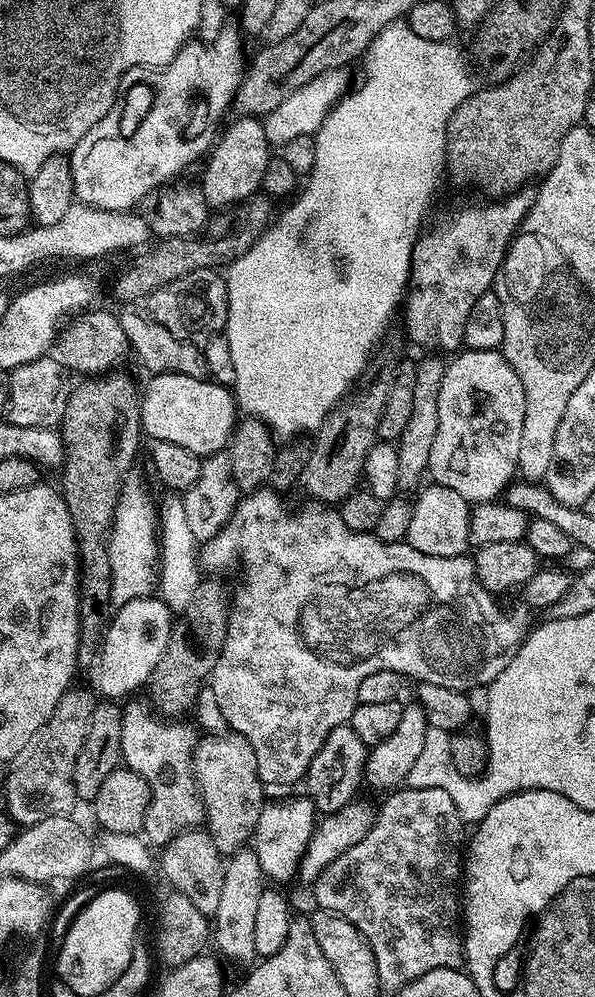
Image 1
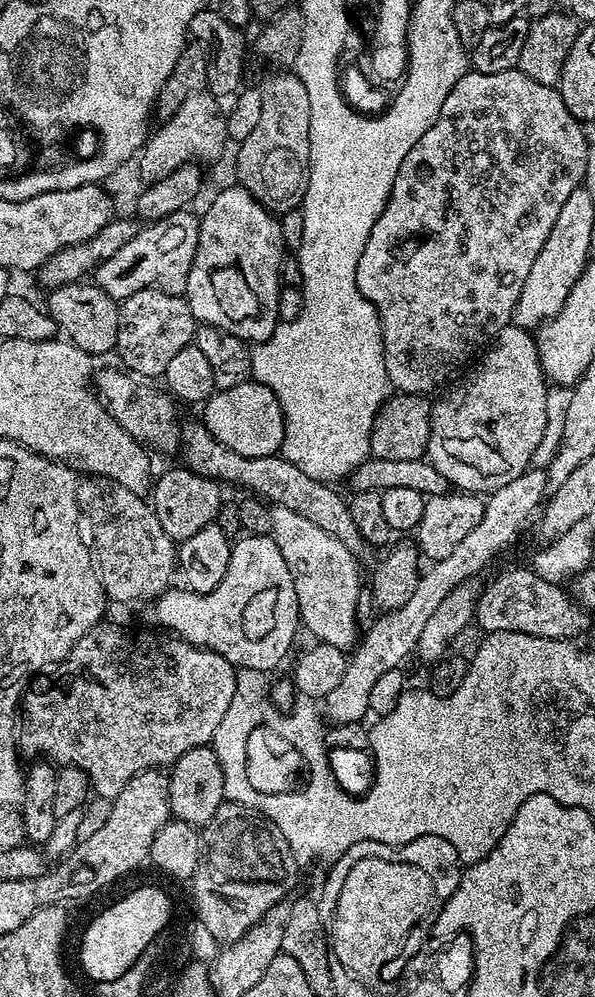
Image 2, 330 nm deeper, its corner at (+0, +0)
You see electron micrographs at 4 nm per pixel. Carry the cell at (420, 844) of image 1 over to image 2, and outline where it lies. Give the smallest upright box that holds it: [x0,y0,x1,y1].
[315,836,462,926]

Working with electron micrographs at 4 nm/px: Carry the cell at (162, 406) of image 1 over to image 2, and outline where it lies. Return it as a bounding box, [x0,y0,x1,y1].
[202,378,284,458]

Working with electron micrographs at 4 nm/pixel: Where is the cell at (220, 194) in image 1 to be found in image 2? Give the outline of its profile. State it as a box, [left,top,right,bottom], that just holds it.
[184,186,286,344]

